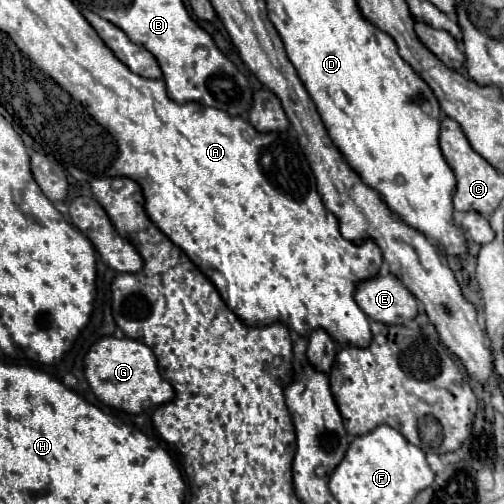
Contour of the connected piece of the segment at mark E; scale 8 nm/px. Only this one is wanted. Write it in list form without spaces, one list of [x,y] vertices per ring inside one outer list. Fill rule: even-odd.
[[[379,275],[359,283],[355,301],[369,319],[385,325],[403,323],[417,317],[415,297],[393,275]]]

